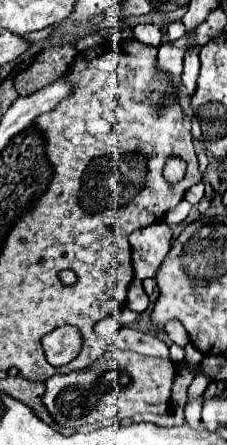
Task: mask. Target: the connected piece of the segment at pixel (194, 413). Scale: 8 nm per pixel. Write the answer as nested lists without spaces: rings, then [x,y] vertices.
[[[198,396],[194,400],[188,400],[184,414],[186,414],[186,422],[194,428],[200,428],[200,424],[202,424],[200,422],[200,410],[202,410],[202,396]]]

